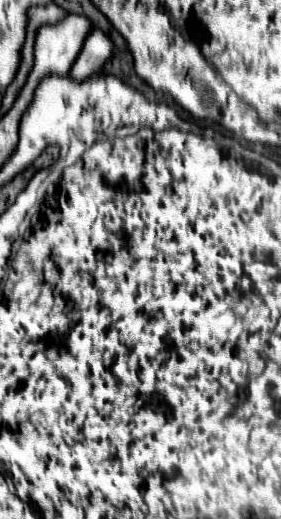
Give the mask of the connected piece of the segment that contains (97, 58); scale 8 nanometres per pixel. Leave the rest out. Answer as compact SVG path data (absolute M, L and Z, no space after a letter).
M94 28L86 38L80 56L76 58L70 76L76 80L86 80L88 76L102 72L104 64L112 56L114 56L114 42L100 28Z

